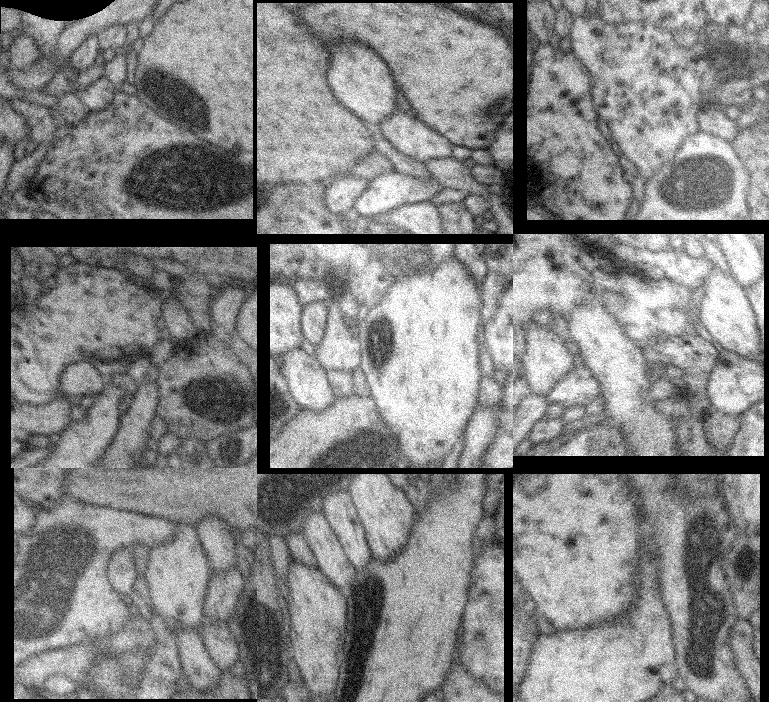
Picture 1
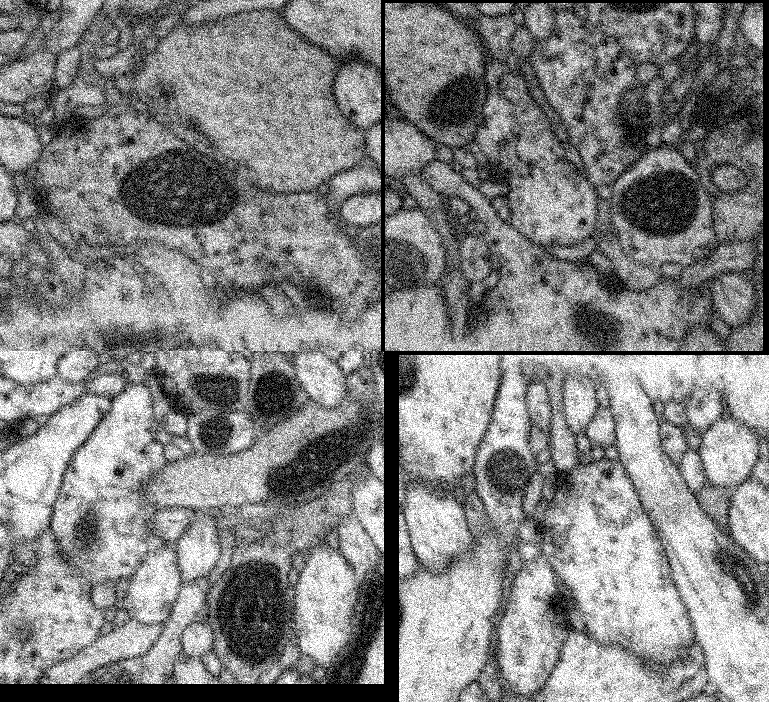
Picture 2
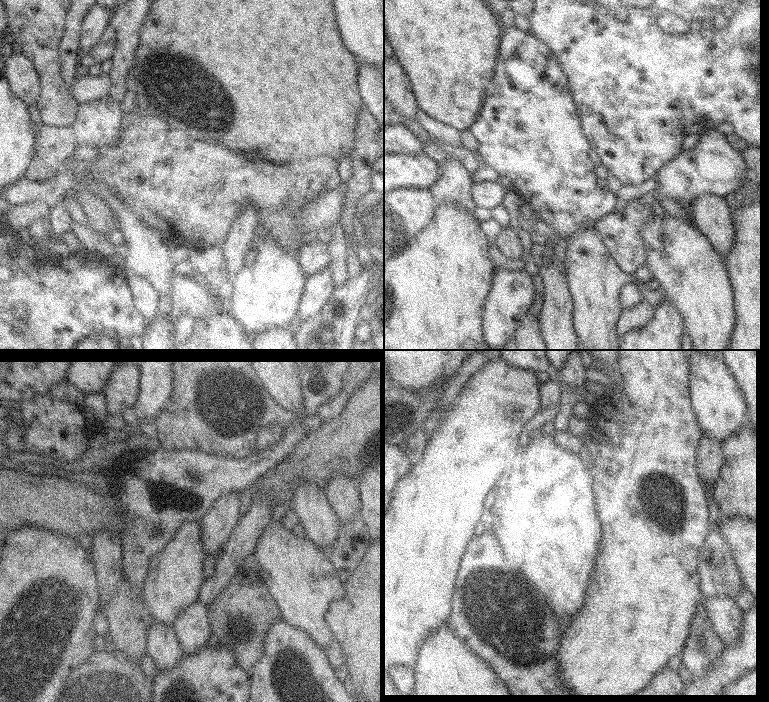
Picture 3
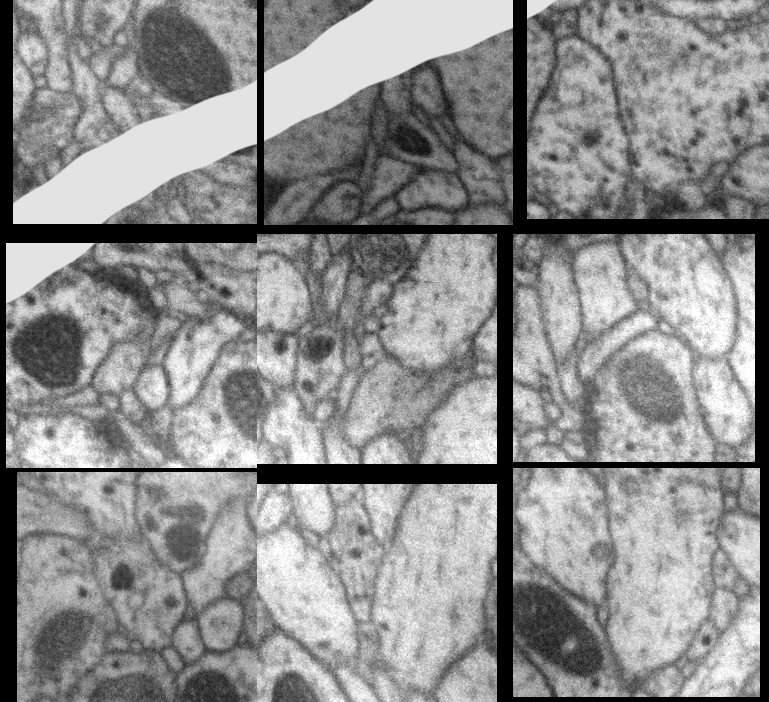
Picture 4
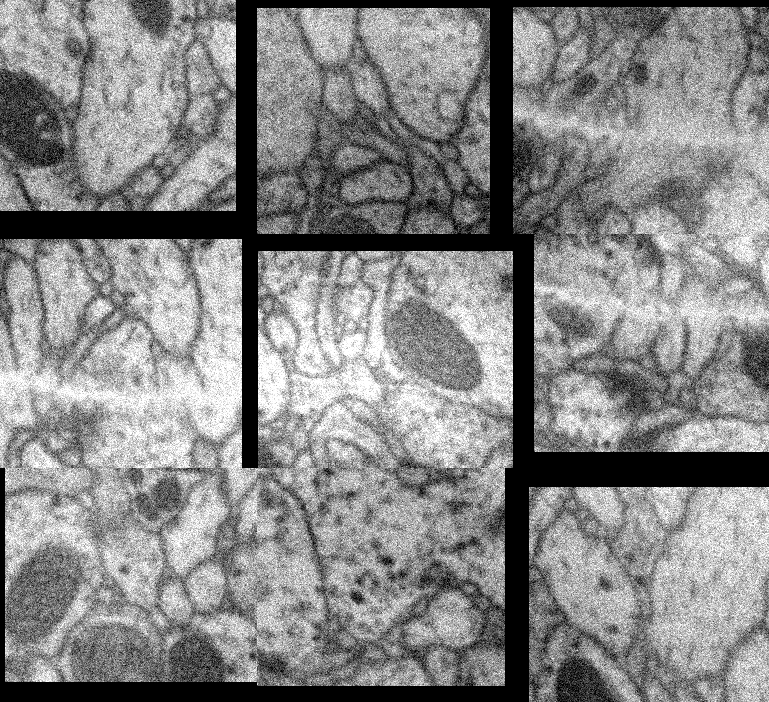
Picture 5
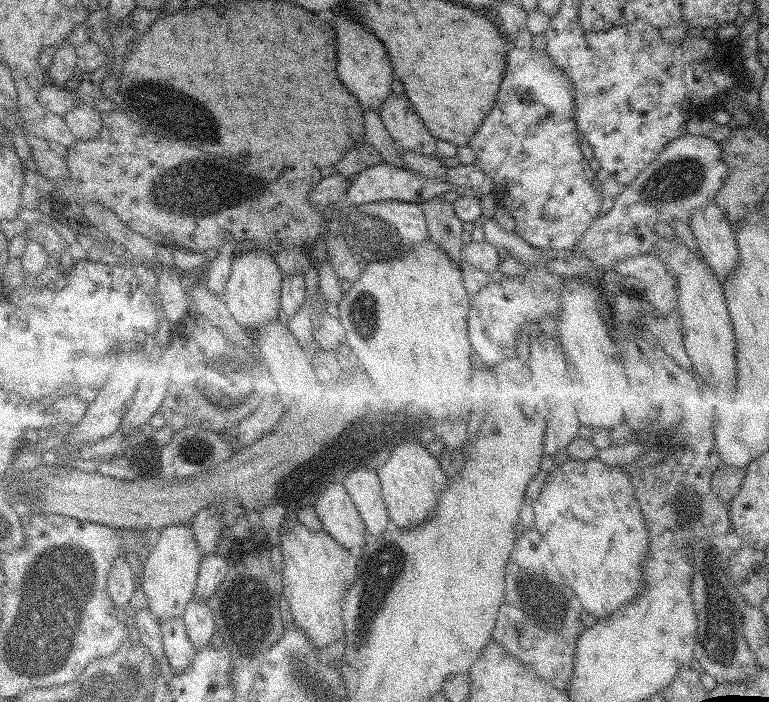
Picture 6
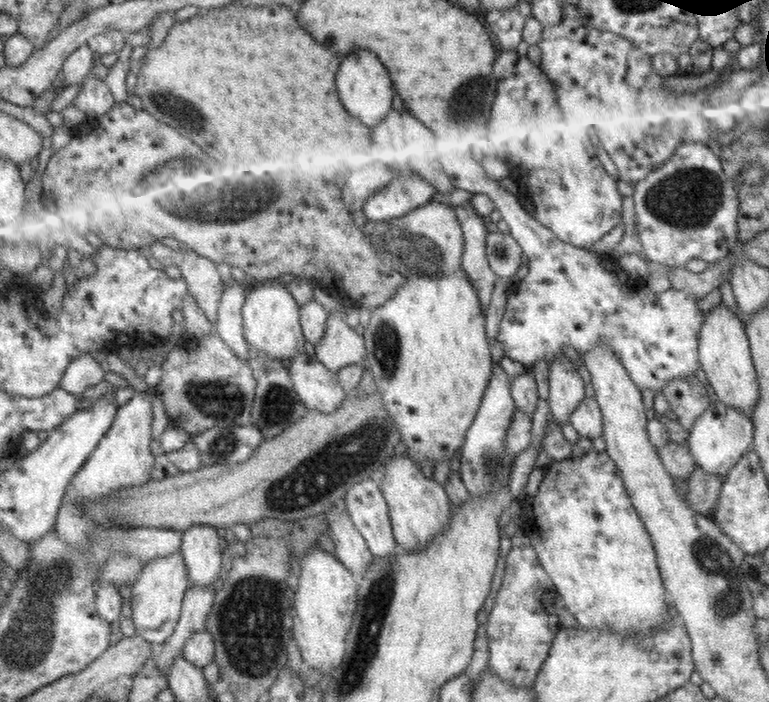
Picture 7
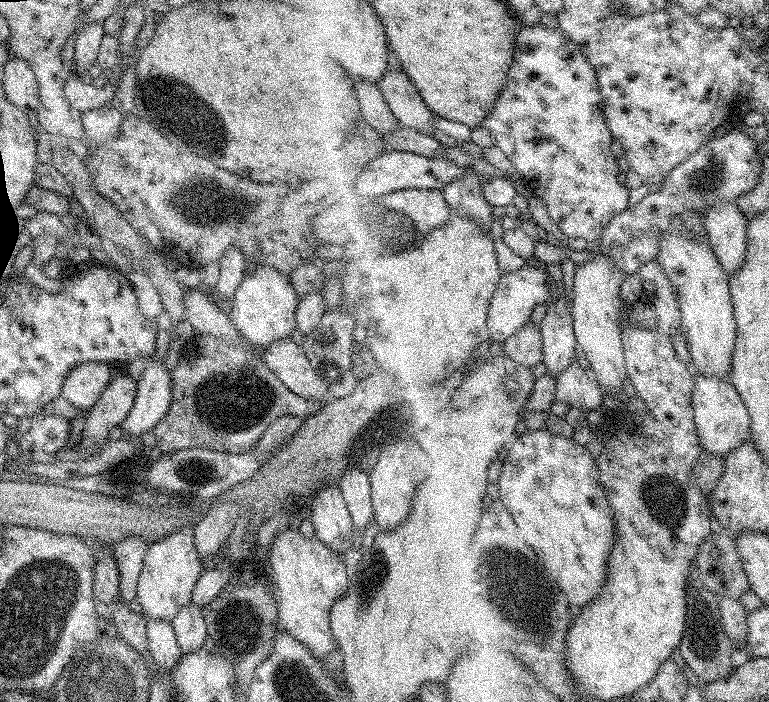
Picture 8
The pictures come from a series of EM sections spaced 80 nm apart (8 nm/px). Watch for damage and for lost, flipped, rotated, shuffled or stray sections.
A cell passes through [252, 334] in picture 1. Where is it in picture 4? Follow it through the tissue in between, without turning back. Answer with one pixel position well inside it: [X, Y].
[269, 294]

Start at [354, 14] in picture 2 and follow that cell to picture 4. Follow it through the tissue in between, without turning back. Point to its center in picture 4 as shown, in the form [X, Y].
[493, 69]

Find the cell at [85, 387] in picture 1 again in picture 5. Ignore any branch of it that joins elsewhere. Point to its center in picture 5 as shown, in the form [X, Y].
[633, 338]

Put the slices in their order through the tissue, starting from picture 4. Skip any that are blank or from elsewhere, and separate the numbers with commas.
4, 5, 3, 8, 6, 1, 7, 2

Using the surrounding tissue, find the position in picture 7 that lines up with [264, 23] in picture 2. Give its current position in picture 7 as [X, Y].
[268, 24]

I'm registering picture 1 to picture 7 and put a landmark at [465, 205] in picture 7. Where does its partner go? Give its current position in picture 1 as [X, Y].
[453, 205]

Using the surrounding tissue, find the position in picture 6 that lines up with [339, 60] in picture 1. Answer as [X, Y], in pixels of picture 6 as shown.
[349, 58]

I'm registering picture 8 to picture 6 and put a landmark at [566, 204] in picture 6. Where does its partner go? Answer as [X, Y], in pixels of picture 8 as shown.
[592, 195]

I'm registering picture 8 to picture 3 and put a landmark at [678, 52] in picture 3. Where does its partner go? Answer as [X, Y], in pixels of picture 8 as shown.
[720, 43]

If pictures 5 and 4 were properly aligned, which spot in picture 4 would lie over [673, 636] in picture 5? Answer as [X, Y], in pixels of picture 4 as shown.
[390, 656]

